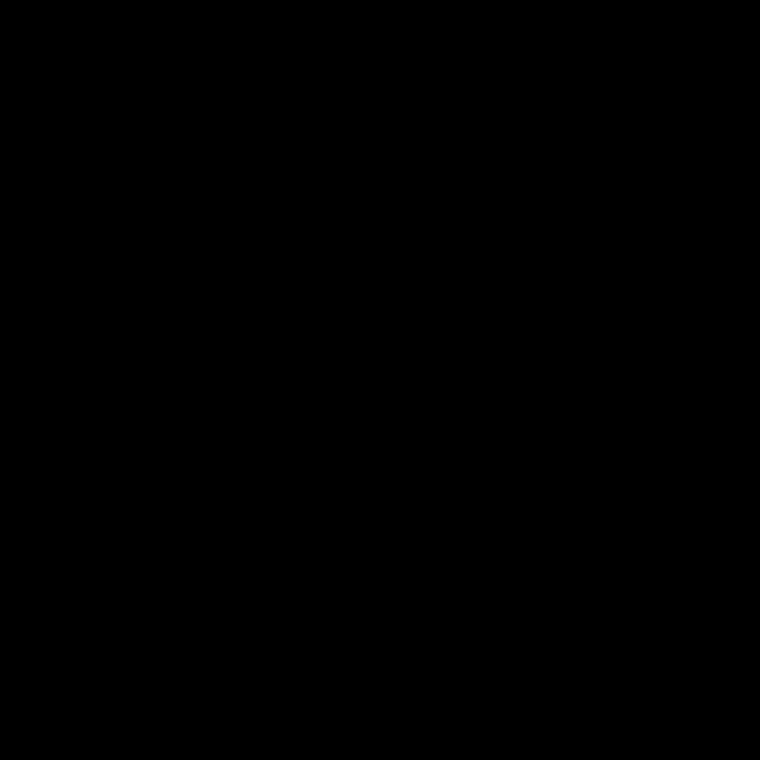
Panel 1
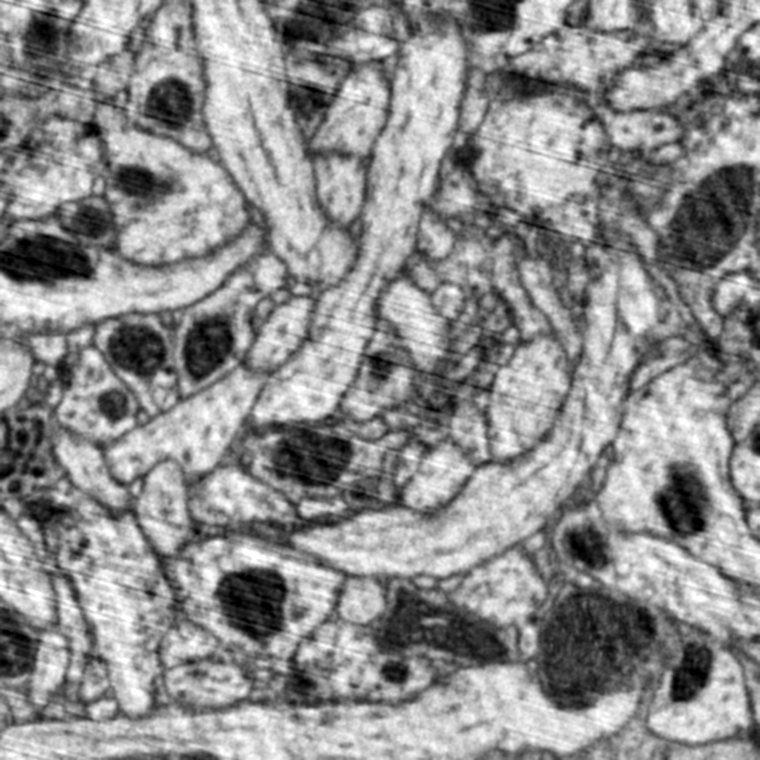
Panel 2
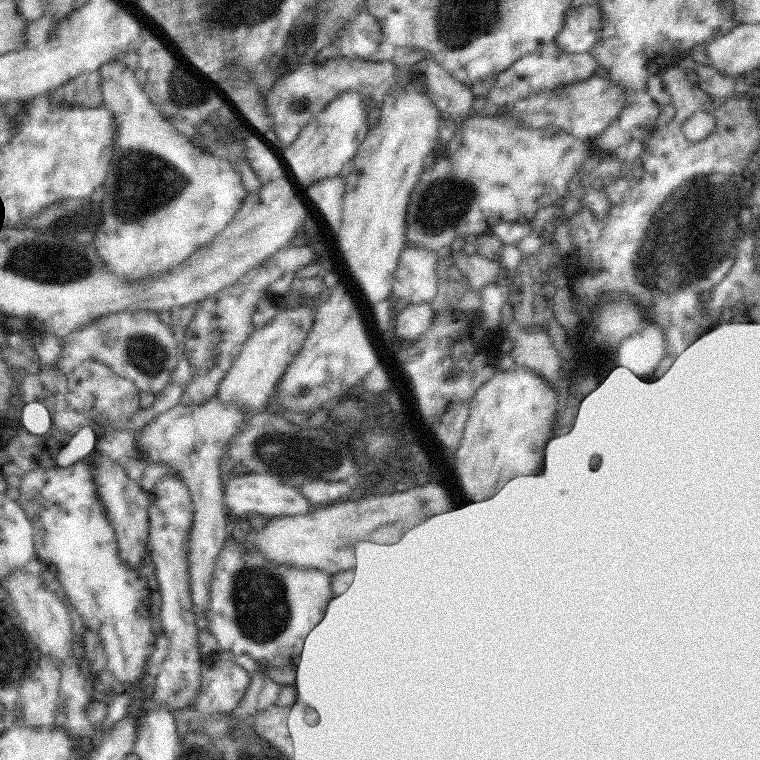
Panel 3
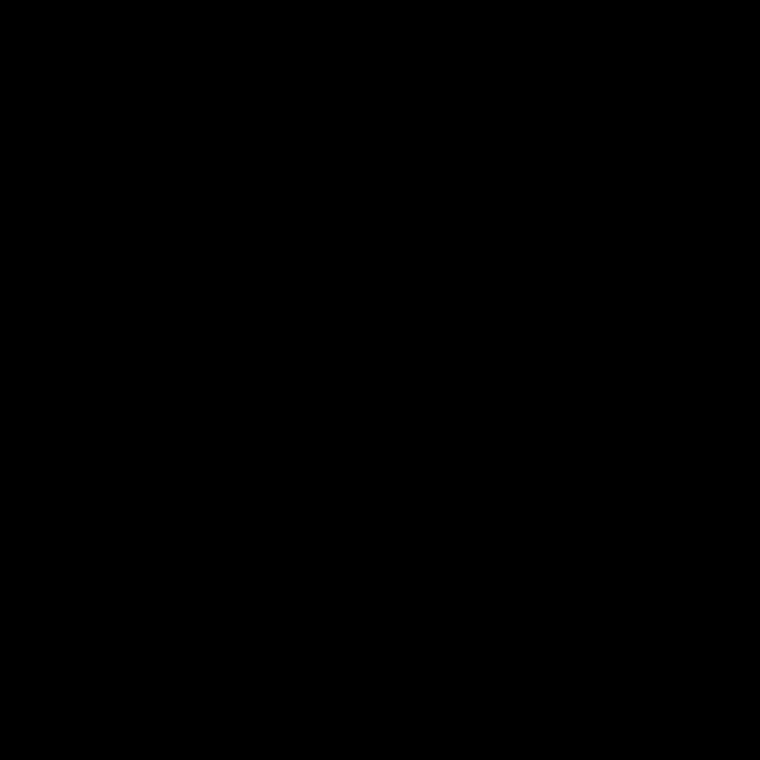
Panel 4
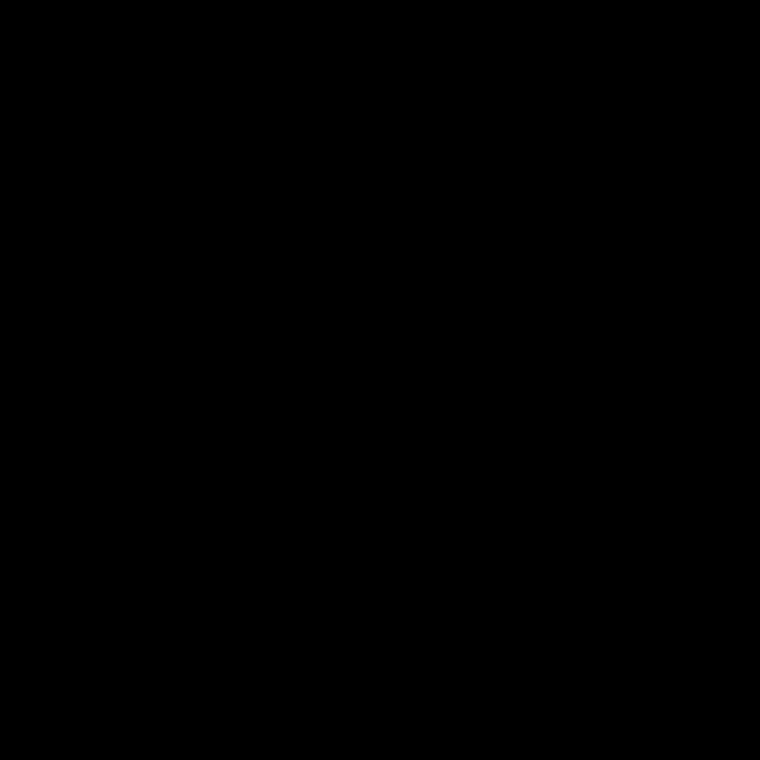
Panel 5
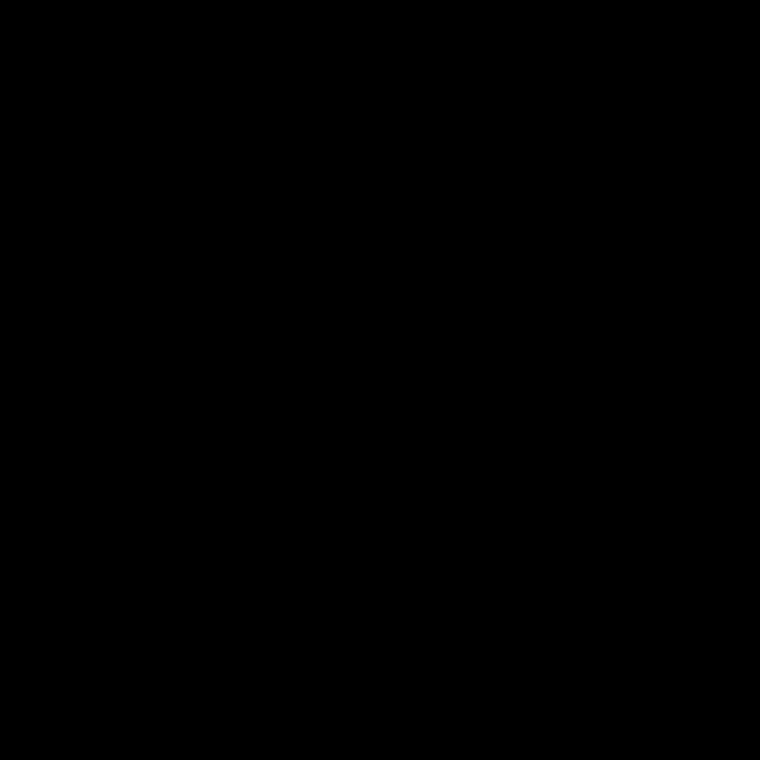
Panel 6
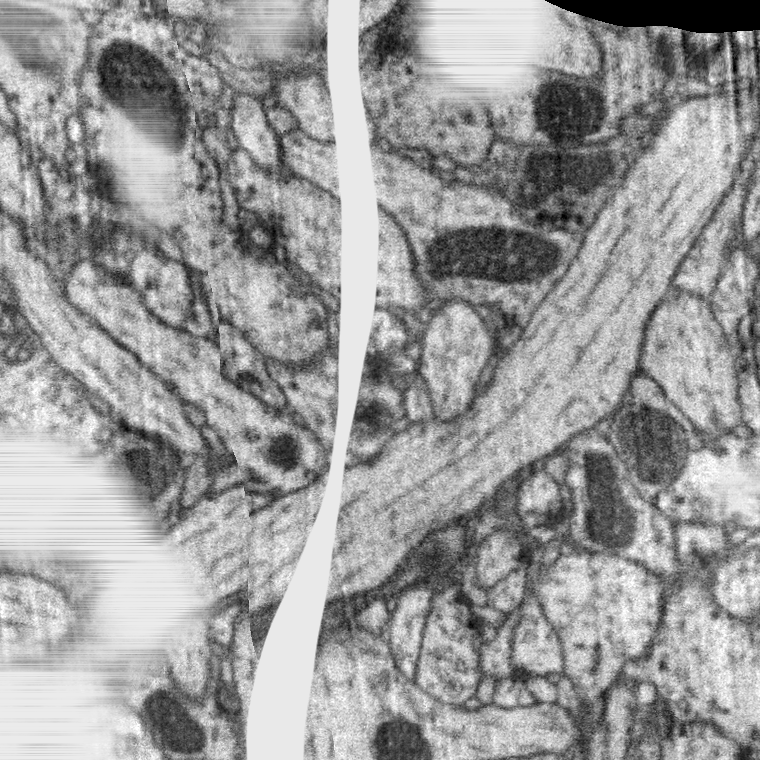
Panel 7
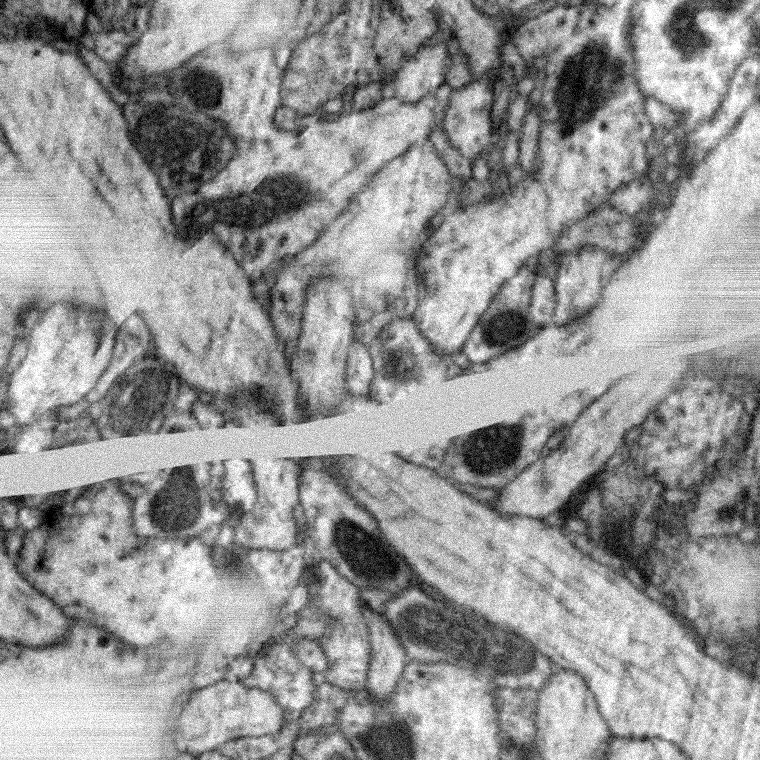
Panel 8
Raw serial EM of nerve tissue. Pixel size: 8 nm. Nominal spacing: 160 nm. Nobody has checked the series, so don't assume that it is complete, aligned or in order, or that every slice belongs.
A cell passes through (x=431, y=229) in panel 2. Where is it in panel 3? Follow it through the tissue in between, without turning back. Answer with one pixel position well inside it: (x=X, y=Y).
(x=417, y=279)

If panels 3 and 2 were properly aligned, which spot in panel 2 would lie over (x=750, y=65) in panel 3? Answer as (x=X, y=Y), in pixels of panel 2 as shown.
(x=754, y=62)

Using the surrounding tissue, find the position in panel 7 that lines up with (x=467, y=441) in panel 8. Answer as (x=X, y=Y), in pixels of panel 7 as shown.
(x=303, y=441)

